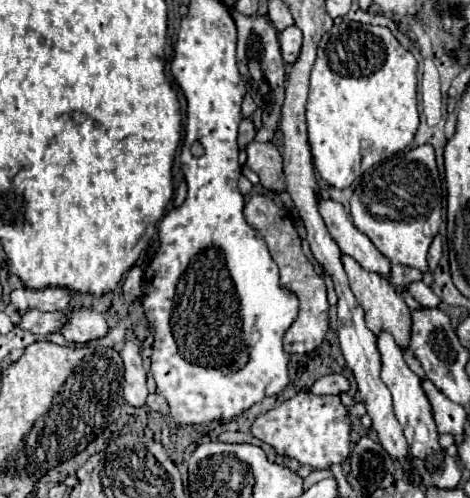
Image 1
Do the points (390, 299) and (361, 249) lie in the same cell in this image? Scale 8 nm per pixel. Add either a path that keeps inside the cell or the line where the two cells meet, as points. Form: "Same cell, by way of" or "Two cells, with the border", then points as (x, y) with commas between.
Two cells, with the border (342, 255), (350, 256), (365, 270), (374, 272), (381, 276), (381, 278), (390, 281)

